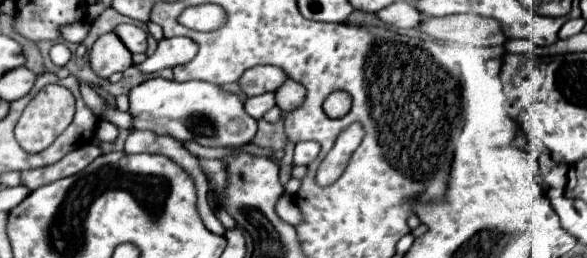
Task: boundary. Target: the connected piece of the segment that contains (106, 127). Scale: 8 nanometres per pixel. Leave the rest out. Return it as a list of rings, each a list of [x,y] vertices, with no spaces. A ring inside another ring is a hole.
[[[100,121],[98,129],[96,129],[96,139],[98,141],[116,141],[118,139],[118,127],[108,123],[108,121]]]

